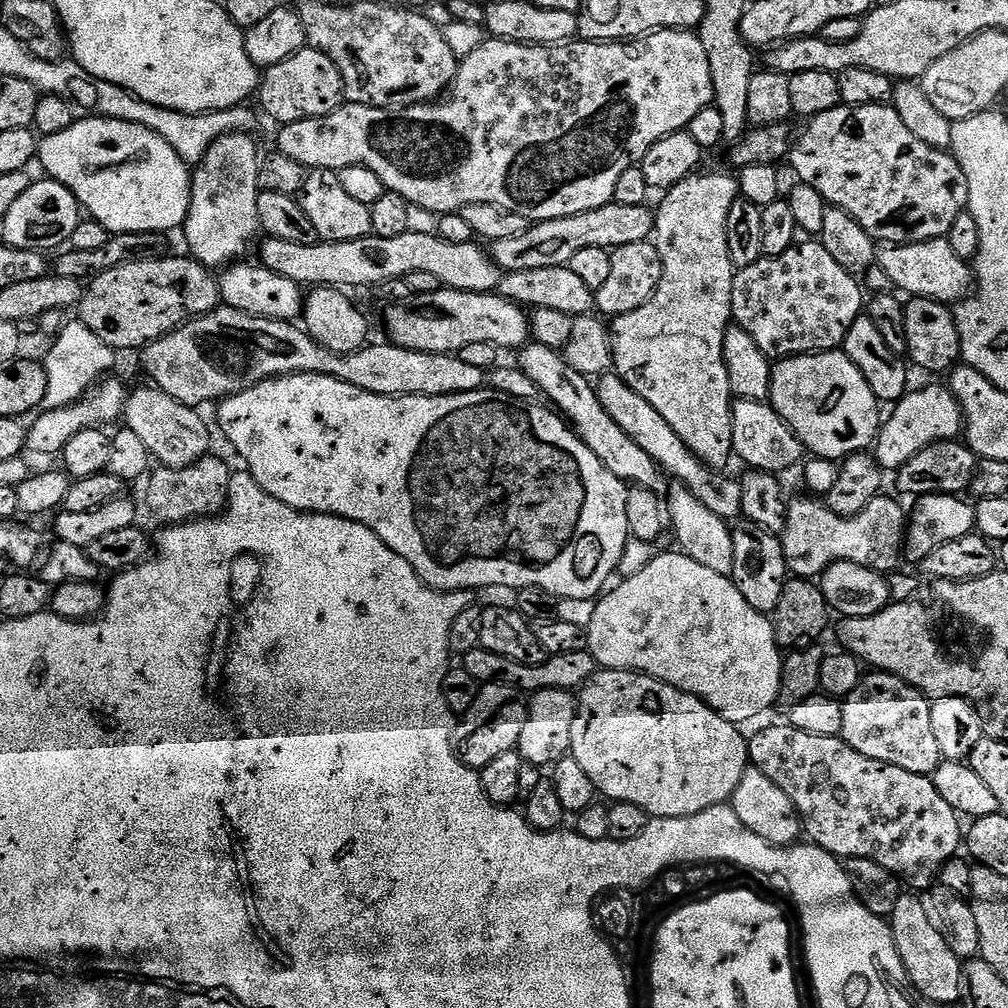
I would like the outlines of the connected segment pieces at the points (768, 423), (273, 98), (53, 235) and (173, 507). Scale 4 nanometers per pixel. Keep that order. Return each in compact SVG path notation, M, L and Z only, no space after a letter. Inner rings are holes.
M736 400L732 406L732 450L735 459L757 472L781 474L805 459L806 449L790 425L776 413L771 403L759 400ZM804 456L804 457L803 457ZM801 459L801 460L800 460ZM800 460L800 461L799 461Z
M305 46L298 54L286 58L286 62L263 69L258 89L259 100L265 114L277 120L280 126L322 118L345 103L342 74L329 56L317 48Z
M40 178L32 183L26 194L22 194L22 198L18 198L18 202L14 202L10 214L6 214L2 222L2 240L12 248L48 254L51 253L51 248L63 249L71 241L74 226L78 226L81 219L82 209L74 194L70 194L70 190L66 190L66 186L57 180Z
M207 454L184 469L160 466L147 477L148 508L161 520L161 525L187 524L190 520L219 516L227 509L234 472L233 469L228 469L226 461L219 460L214 455Z

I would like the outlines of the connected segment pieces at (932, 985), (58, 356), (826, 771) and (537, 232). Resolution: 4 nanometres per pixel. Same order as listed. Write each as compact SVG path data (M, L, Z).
M902 894L898 898L898 906L894 906L890 923L894 934L894 946L898 946L902 966L906 966L909 980L923 994L925 1000L934 1002L938 1006L959 1005L962 962L954 954L954 950L946 946L942 934L938 934L938 930L934 930L934 926L928 921L919 895Z
M68 322L61 328L64 329L57 334L56 341L48 348L48 357L43 357L42 360L46 370L46 398L42 398L40 412L58 410L76 404L101 383L111 373L108 371L116 364L117 349L102 342L102 338L98 338L98 334L90 330L90 326L79 322Z
M781 722L773 728L764 728L756 737L748 740L748 759L751 767L762 770L762 774L766 774L766 778L770 778L770 782L774 782L774 786L778 786L778 790L784 791L786 798L790 798L790 802L796 808L796 813L800 815L800 823L802 832L811 843L818 845L822 850L826 850L831 856L837 858L866 858L870 862L878 862L878 866L882 866L886 870L890 870L890 874L900 877L901 881L908 884L909 889L923 890L931 888L937 883L942 866L947 860L953 859L957 855L956 852L962 848L962 828L960 832L961 817L950 806L950 802L946 802L946 798L942 798L942 794L938 794L938 790L934 786L931 776L919 776L918 774L910 774L910 770L901 770L899 766L890 766L886 762L874 762L874 758L866 758L866 754L858 754L858 750L854 750L839 736L831 736L830 738L818 738L818 734L806 734L802 730L798 730L794 725Z
M610 203L586 214L570 218L554 218L533 223L520 236L493 240L490 244L492 260L507 274L518 270L543 270L546 266L566 266L578 250L591 248L621 248L630 242L642 242L654 232L654 212L648 206L618 206Z

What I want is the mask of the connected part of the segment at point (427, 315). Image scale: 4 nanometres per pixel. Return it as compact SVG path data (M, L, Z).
M442 286L434 294L416 296L414 302L416 304L412 305L408 302L393 303L384 316L387 339L406 350L459 354L473 342L493 344L498 350L519 350L529 343L530 322L525 309L511 304L502 295L459 292Z

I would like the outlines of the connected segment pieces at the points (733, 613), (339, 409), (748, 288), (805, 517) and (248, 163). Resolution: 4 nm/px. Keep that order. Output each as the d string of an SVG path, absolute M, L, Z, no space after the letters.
M653 562L646 565L638 574L634 574L634 578L621 579L620 585L612 593L609 591L607 594L601 595L595 601L593 617L586 627L587 651L591 652L601 669L614 672L641 672L643 676L653 676L654 679L674 686L686 694L697 696L699 700L709 704L719 716L726 718L732 724L744 726L747 720L762 715L771 704L775 705L780 698L782 649L776 644L773 621L765 613L754 610L754 606L750 606L750 602L746 602L746 598L742 598L742 594L738 594L738 586L729 577L715 573L714 570L708 570L705 566L691 562L683 563L659 564L659 562Z
M298 372L274 380L263 380L258 386L254 386L242 394L227 396L225 400L219 401L218 408L220 408L220 428L224 431L225 438L236 447L237 454L244 459L243 467L254 478L254 482L258 482L258 486L262 486L262 490L266 490L266 494L278 498L278 502L282 502L288 508L293 508L295 512L314 512L321 516L340 516L344 520L353 520L362 526L366 526L383 544L390 546L390 550L394 550L394 554L398 554L402 558L406 558L406 562L410 562L410 566L416 571L423 584L435 588L438 592L467 592L477 590L476 588L512 588L511 590L541 588L543 592L549 592L553 598L561 600L584 599L595 601L605 591L604 583L612 575L614 577L617 575L624 547L630 539L628 519L626 518L626 502L628 501L629 489L624 481L614 478L614 474L610 474L610 470L606 470L606 466L602 466L602 462L598 462L598 458L594 458L594 454L576 437L575 431L569 425L551 407L545 406L543 403L510 398L506 394L491 390L463 392L462 394L450 394L449 396L379 396L378 394L370 394L358 386L350 386L350 382L342 382L337 376L322 376L318 372Z
M819 242L796 244L790 250L786 250L786 254L764 256L758 262L754 262L754 266L746 266L739 269L732 278L732 319L735 327L741 328L746 334L750 334L750 338L758 344L758 350L762 350L762 354L773 361L787 360L790 356L811 356L817 352L830 352L839 349L844 343L850 326L854 326L854 322L862 315L865 308L866 292L862 287L861 281L855 275L843 269L838 262L834 262L833 255Z
M879 494L856 516L839 516L831 511L827 504L816 498L796 500L788 504L788 517L782 533L784 557L788 563L789 573L793 577L820 578L834 563L857 563L868 567L870 571L891 574L897 571L903 553L904 537L908 514L906 510L886 494Z
M247 132L226 134L210 146L200 164L195 165L192 172L192 193L190 194L190 210L182 225L184 240L188 243L187 251L191 259L197 260L209 270L220 270L231 266L248 252L248 247L261 235L260 219L258 218L258 170L262 159L262 152L256 149L253 137Z

